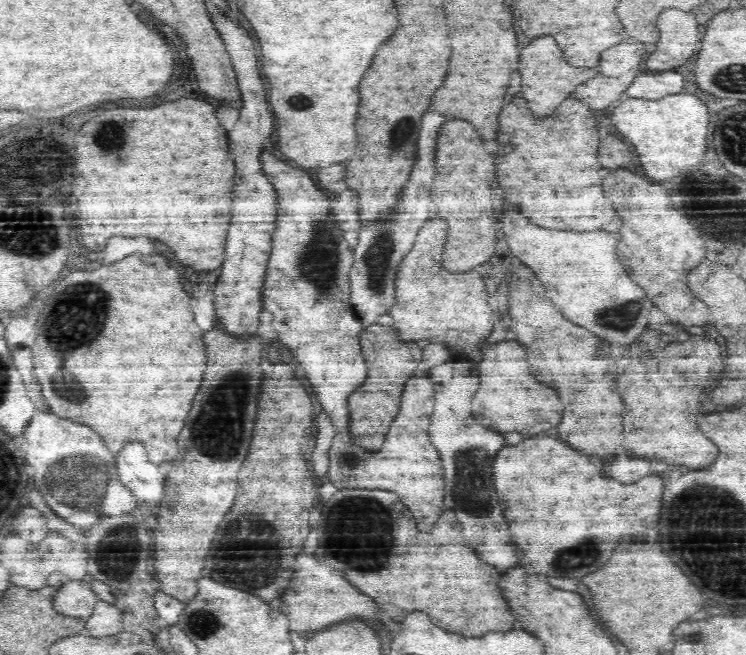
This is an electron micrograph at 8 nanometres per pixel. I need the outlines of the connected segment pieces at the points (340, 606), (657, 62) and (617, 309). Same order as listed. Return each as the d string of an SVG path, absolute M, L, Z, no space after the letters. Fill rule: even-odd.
M302 552L296 556L296 566L290 584L286 592L280 594L276 601L280 610L288 616L290 628L292 630L316 630L322 626L331 625L346 618L364 616L374 616L372 614L372 604L368 602L366 596L362 596L358 590L354 590L340 574L336 574L328 564L322 564L318 556ZM280 602L280 604L278 604Z
M666 8L655 21L659 39L656 50L650 52L644 62L646 70L668 70L680 66L696 52L696 48L692 48L698 42L694 14L682 12L679 8Z
M506 212L502 226L511 252L534 269L548 300L552 300L552 304L572 322L596 332L596 336L620 344L628 344L644 332L648 308L653 304L646 296L646 290L640 288L618 262L614 246L620 236L616 232L542 228L520 212Z

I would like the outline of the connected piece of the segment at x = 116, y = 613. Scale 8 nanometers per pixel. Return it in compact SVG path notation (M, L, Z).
M97 598L91 615L87 617L84 632L90 636L108 636L124 631L124 611L119 610L110 602Z

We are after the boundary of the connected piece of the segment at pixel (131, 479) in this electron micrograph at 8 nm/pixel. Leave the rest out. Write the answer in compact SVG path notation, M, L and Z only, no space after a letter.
M130 440L116 454L118 478L124 486L142 500L160 500L164 496L166 474L148 460L146 444Z

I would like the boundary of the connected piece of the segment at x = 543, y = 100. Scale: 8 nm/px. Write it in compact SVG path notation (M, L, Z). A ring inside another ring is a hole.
M540 34L532 38L522 50L520 50L520 74L522 74L522 96L528 98L528 104L534 114L550 114L554 112L565 98L572 96L574 89L580 83L595 77L598 67L578 68L571 65L564 57L558 42L552 34Z

